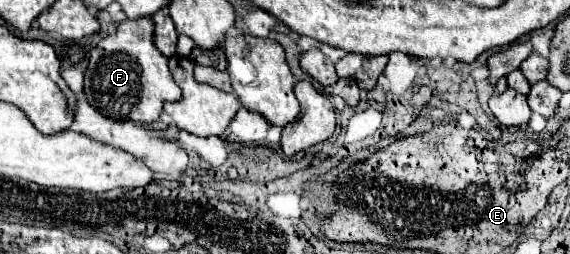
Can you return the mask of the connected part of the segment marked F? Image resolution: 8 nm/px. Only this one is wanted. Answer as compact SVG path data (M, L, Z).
M150 17L124 21L116 35L104 37L90 53L90 65L84 77L88 103L104 117L130 119L136 123L154 123L160 119L166 101L180 101L182 91L168 69L168 57L154 47L154 23Z

